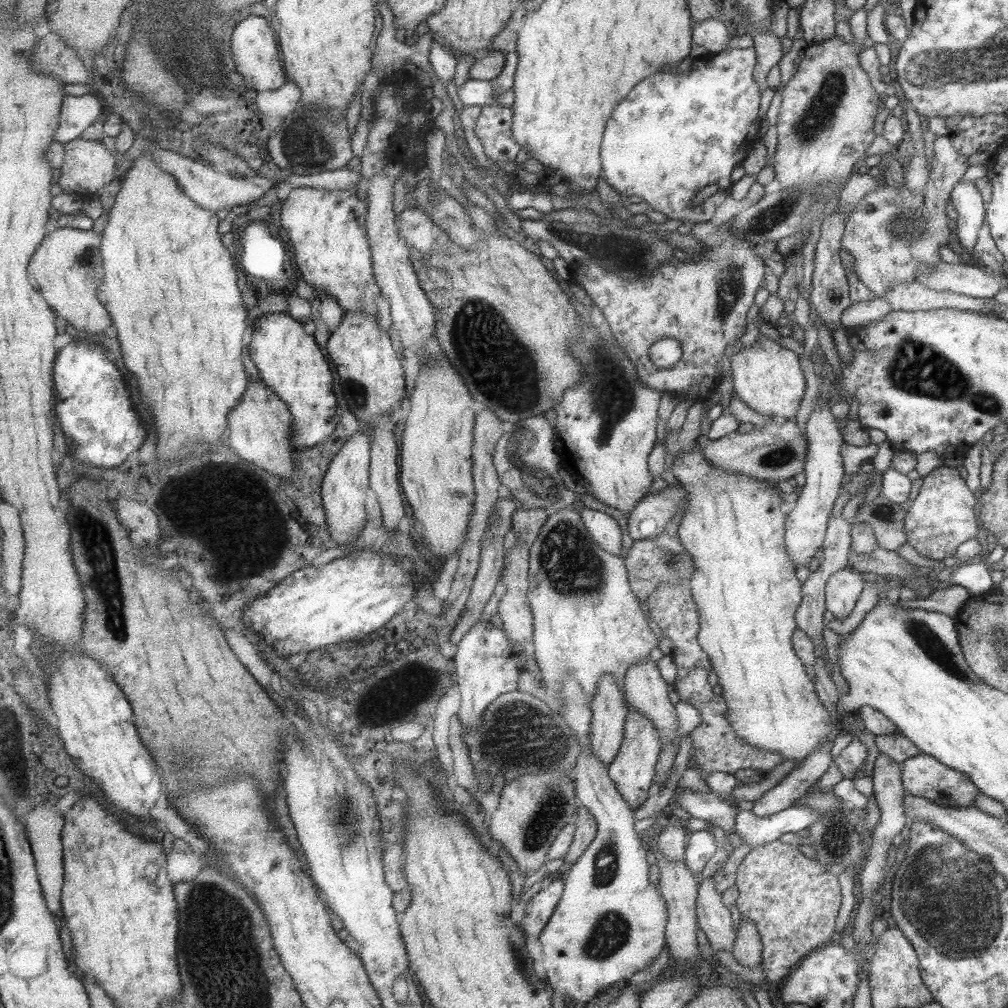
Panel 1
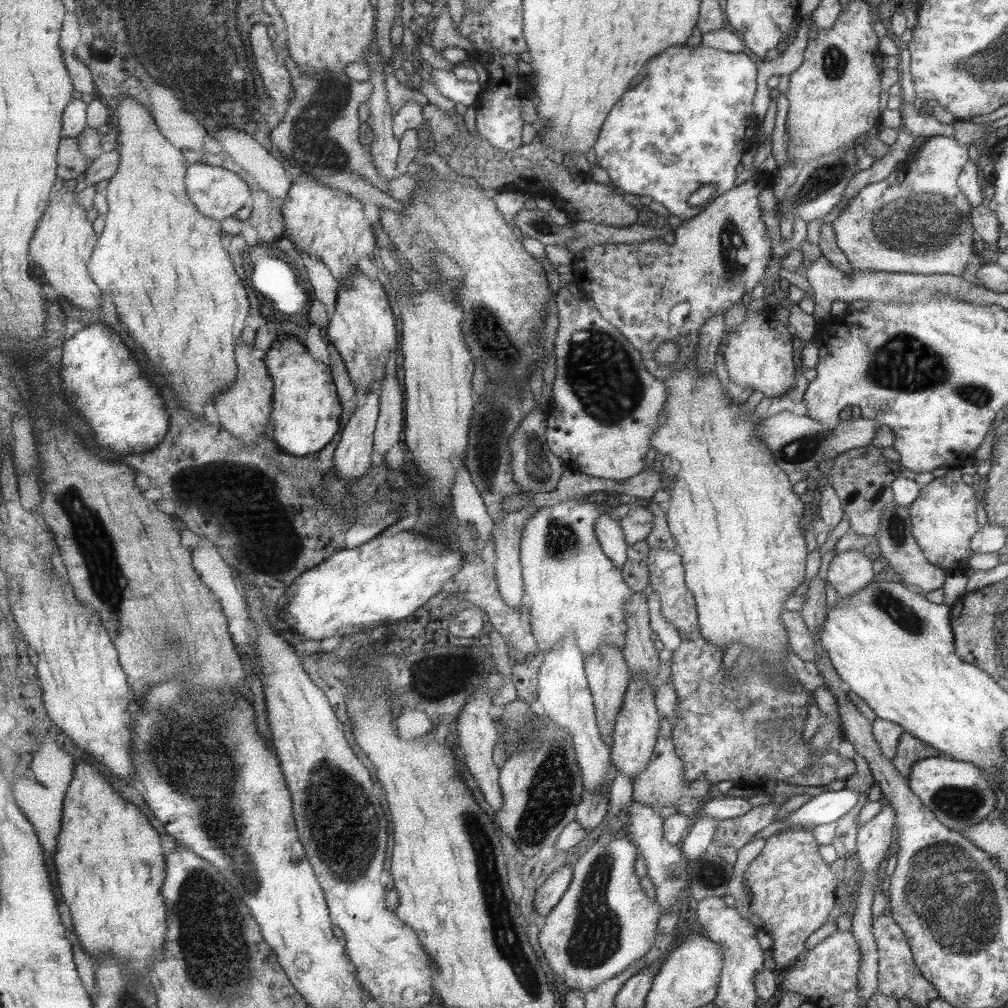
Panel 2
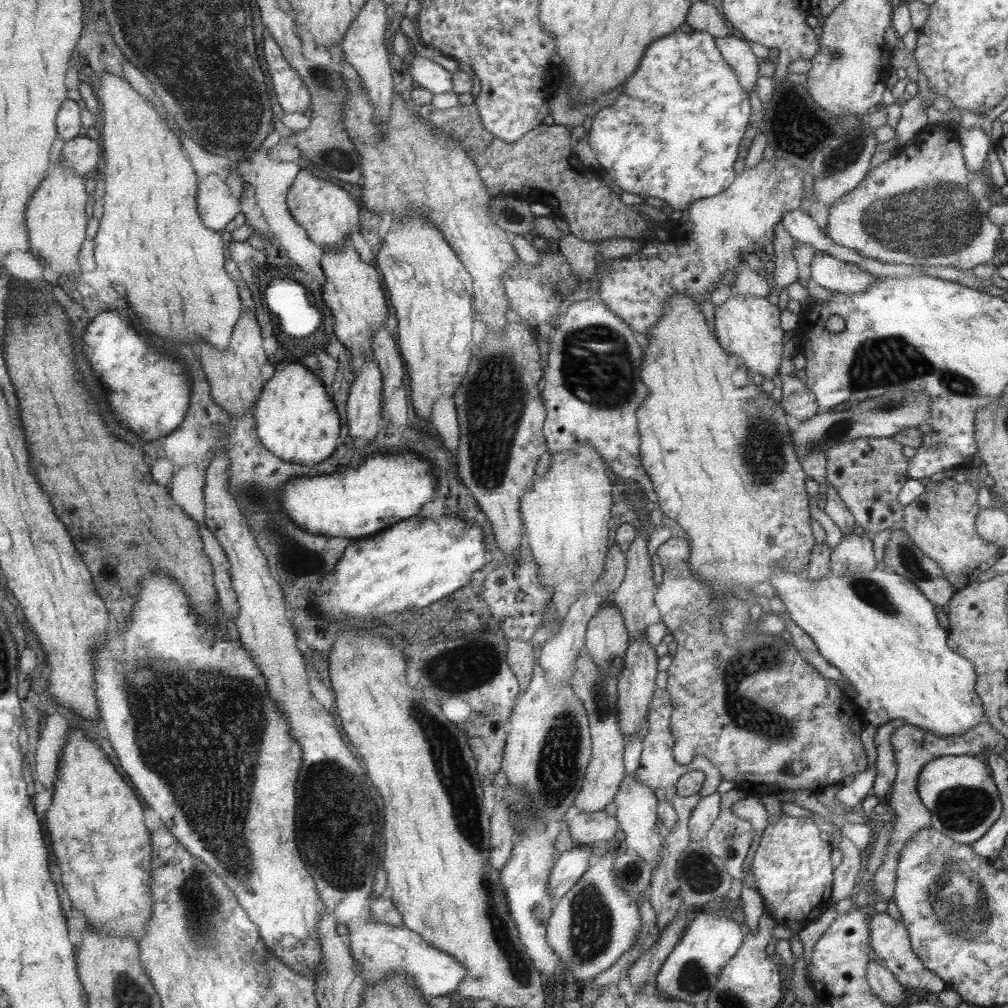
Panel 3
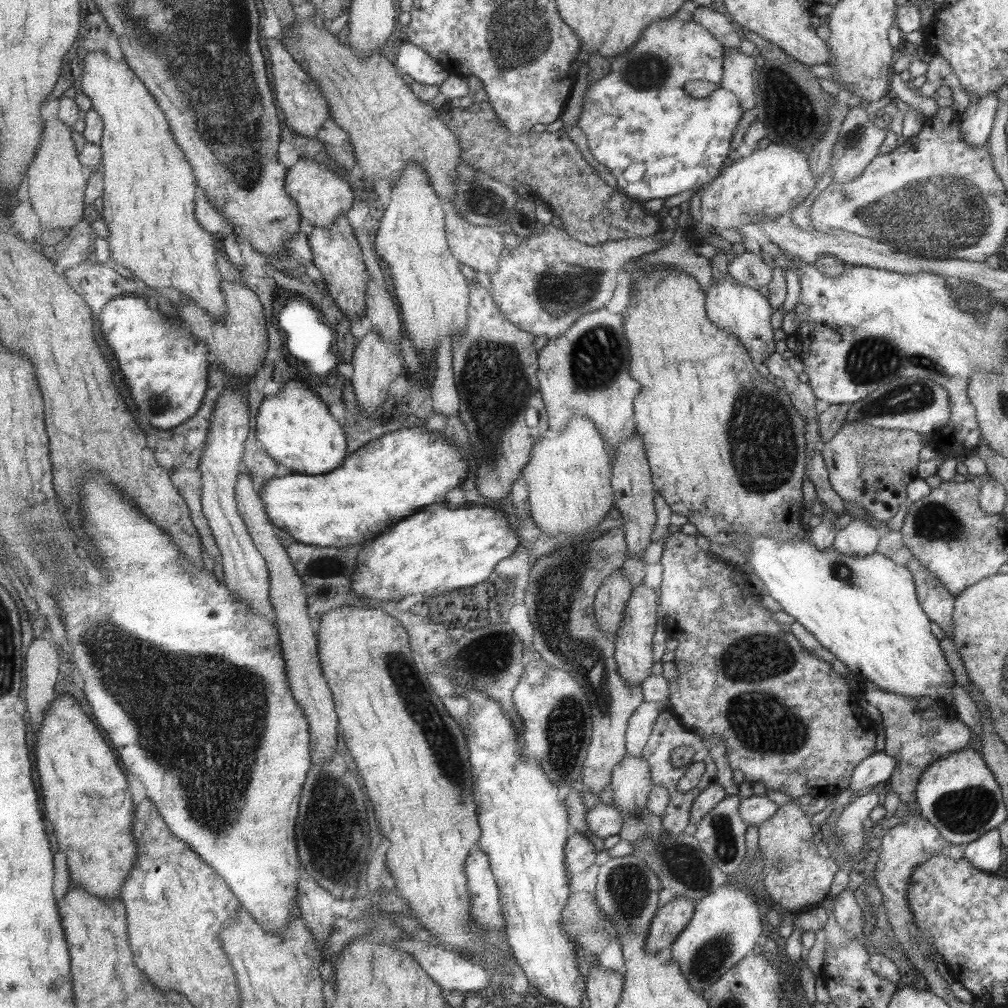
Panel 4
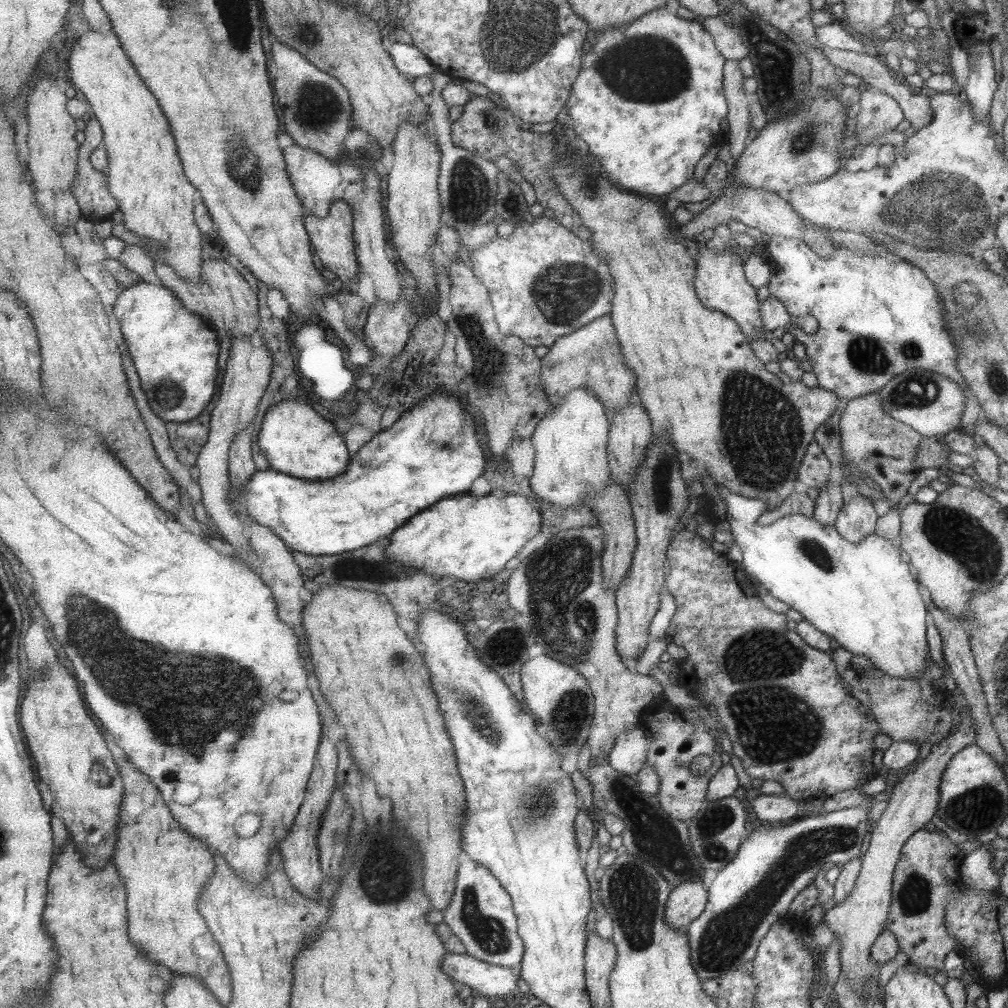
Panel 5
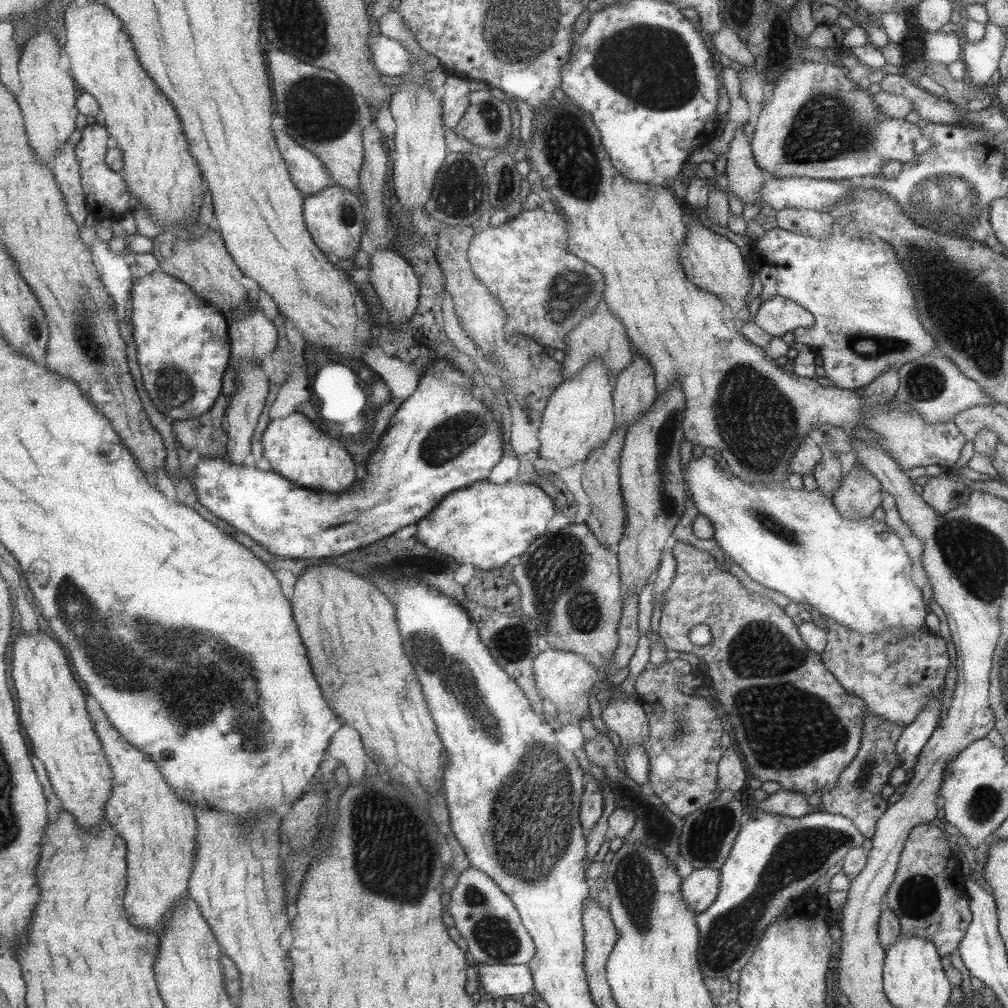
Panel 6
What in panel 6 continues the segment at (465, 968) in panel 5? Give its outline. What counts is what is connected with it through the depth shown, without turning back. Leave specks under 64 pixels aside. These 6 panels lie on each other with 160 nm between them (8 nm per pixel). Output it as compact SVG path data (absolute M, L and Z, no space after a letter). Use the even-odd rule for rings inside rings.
M475 962L470 970L482 984L485 995L491 998L508 998L525 995L532 990L532 975L527 964L487 964Z

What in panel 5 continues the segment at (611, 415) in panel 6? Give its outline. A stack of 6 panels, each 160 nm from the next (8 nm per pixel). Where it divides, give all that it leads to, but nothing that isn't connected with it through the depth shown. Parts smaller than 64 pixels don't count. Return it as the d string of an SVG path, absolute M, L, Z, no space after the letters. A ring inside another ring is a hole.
M576 388L568 392L568 396L560 402L560 406L553 407L549 414L537 423L532 432L531 447L533 447L532 475L528 478L530 489L535 500L552 504L554 508L569 508L586 502L590 494L601 492L608 486L611 473L608 469L607 448L607 418L604 408L588 390Z

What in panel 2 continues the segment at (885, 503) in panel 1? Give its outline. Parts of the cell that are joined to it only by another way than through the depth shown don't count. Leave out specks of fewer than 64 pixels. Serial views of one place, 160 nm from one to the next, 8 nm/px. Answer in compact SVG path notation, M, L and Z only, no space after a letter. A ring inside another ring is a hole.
M895 503L886 504L880 510L879 522L880 527L874 537L878 542L881 556L889 562L891 570L901 576L902 582L905 582L905 584L913 584L913 586L919 586L921 591L925 593L940 588L943 584L946 571L929 564L925 560L923 553L920 551L912 535L908 507L899 506Z

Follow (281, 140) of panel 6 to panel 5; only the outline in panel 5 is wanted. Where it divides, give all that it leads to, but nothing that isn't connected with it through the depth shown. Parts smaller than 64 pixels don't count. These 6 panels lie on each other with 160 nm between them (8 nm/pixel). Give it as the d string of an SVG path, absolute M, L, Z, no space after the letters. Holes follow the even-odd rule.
M297 144L286 148L284 157L288 164L290 179L296 188L297 196L300 196L304 203L306 213L314 214L319 218L327 218L332 211L333 204L344 198L344 194L350 185L350 182L341 177L339 164L315 150L303 148Z

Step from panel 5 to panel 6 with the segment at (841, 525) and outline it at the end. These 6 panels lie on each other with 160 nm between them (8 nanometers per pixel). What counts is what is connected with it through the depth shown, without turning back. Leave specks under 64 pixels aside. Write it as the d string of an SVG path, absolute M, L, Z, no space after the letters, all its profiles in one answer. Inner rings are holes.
M861 466L851 468L834 490L831 500L844 518L865 518L881 502L880 481Z

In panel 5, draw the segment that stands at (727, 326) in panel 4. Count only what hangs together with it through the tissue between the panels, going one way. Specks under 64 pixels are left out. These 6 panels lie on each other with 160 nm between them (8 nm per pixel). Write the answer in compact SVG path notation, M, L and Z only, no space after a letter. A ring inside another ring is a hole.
M696 247L698 251L695 291L701 305L711 311L717 311L736 322L741 332L751 341L766 341L764 322L759 316L759 302L753 288L742 271L743 261L728 250L709 250L707 247Z

